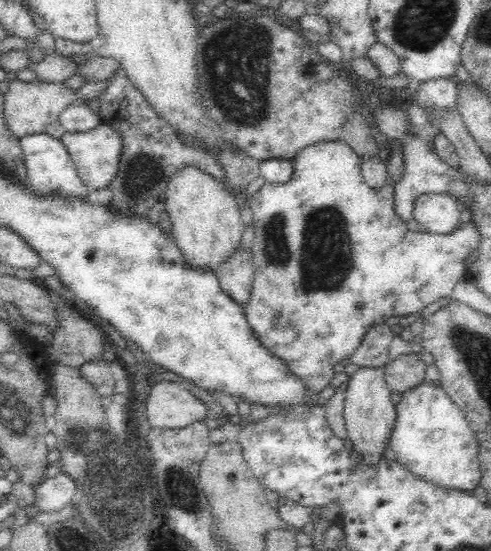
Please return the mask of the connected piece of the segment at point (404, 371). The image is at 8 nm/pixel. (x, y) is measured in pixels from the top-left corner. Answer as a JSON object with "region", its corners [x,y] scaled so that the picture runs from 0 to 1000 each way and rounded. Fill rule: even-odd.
{"region":[[[851,641],[809,646],[784,662],[782,682],[798,711],[841,706],[866,691],[872,661],[857,653]]]}

